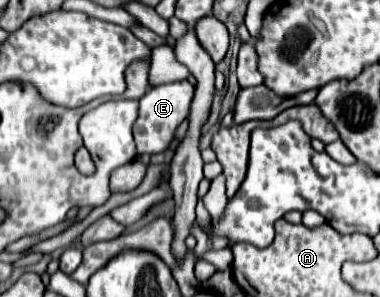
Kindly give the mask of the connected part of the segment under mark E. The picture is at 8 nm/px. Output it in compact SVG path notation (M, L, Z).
M183 80L183 82L153 86L139 100L139 116L133 126L133 136L135 136L139 154L159 154L159 152L165 152L171 148L171 144L175 140L175 130L189 114L193 94L195 94L195 88L187 80Z

